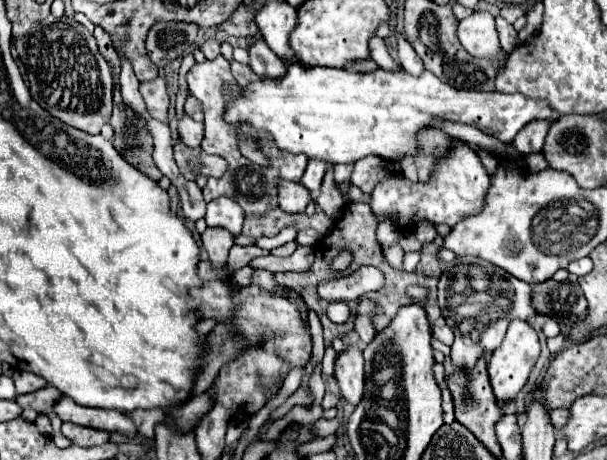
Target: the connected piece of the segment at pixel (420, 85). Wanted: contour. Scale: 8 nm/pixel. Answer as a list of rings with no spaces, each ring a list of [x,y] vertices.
[[[290,65],[288,73],[282,79],[262,79],[256,83],[250,83],[246,89],[242,89],[242,97],[232,99],[226,91],[228,99],[228,111],[224,119],[230,125],[248,123],[254,129],[270,131],[276,139],[276,145],[280,149],[292,151],[292,153],[304,153],[310,159],[320,159],[328,163],[356,163],[358,159],[364,159],[368,155],[382,157],[384,161],[402,161],[406,155],[416,155],[418,143],[416,135],[420,129],[432,127],[434,119],[446,119],[454,123],[466,123],[480,127],[486,135],[496,137],[502,143],[512,143],[516,133],[538,119],[546,121],[558,121],[560,115],[540,99],[528,99],[522,93],[480,93],[480,91],[462,91],[454,89],[446,83],[442,83],[438,77],[430,75],[430,71],[424,71],[420,77],[412,77],[404,69],[376,69],[372,73],[352,73],[346,69],[334,69],[334,67],[314,67],[304,69],[300,65]]]

